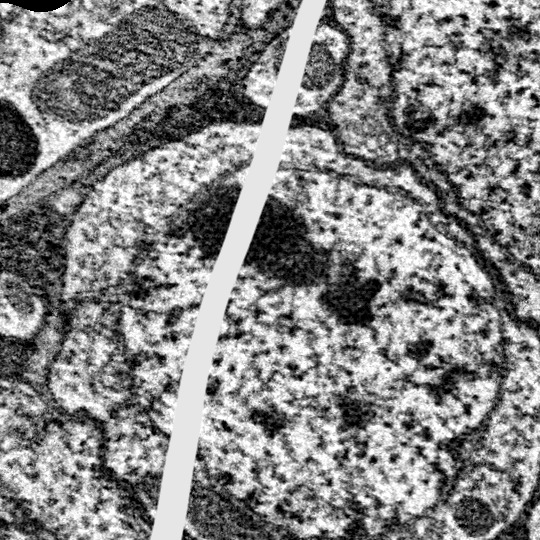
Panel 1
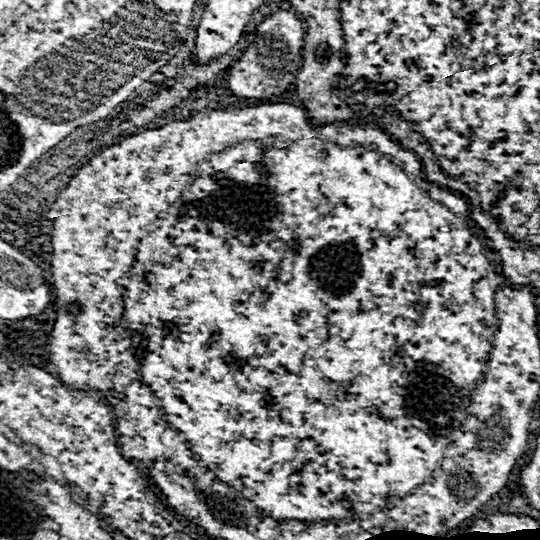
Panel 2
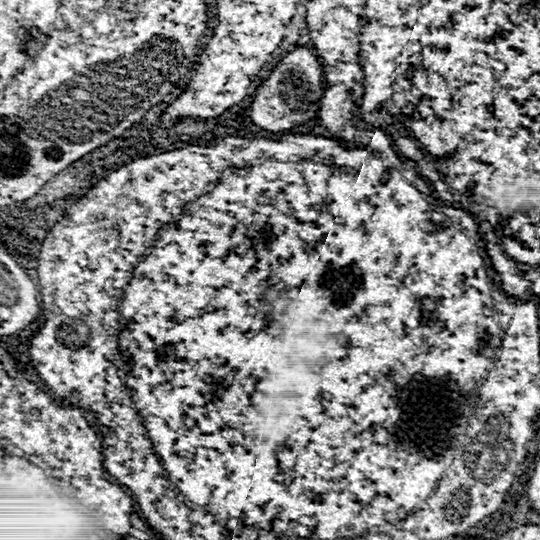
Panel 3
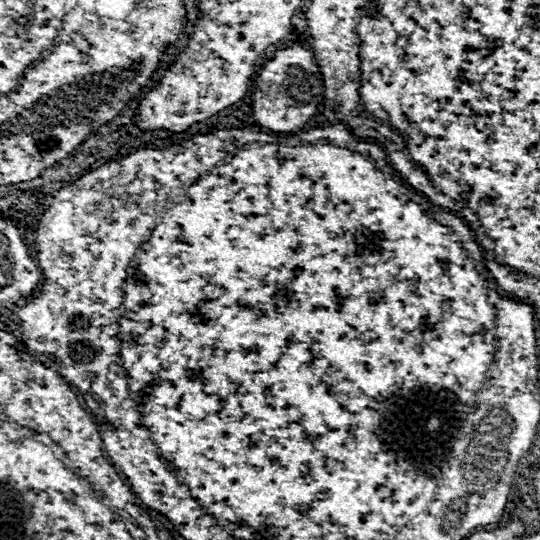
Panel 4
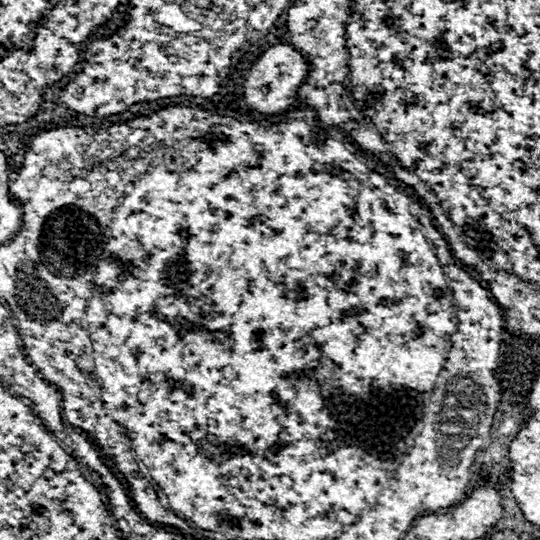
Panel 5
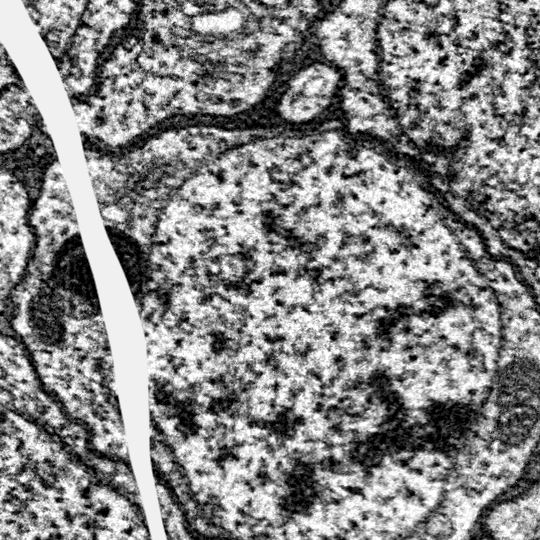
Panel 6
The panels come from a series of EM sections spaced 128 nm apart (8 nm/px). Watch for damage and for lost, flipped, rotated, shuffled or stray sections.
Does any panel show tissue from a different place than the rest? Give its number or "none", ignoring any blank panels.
none

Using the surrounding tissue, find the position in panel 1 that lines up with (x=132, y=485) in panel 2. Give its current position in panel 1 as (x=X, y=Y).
(x=109, y=498)

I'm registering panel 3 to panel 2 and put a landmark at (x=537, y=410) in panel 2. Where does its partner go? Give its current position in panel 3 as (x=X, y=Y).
(x=536, y=430)

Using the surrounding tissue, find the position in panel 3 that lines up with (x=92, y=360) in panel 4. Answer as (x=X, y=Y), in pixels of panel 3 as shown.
(x=89, y=371)

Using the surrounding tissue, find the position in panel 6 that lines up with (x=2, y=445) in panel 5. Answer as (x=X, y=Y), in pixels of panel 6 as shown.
(x=31, y=482)

